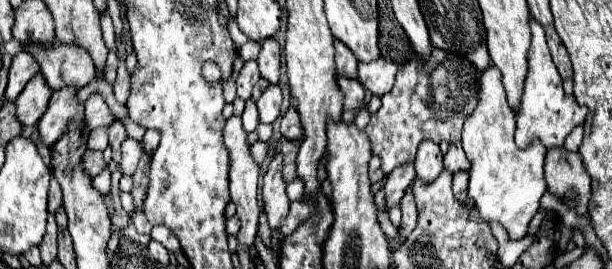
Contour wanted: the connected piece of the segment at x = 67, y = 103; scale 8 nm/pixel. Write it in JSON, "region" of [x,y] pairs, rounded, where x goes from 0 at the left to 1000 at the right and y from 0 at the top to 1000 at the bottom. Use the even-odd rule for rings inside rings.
{"region":[[[101,323],[85,346],[82,390],[69,442],[62,450],[62,487],[69,524],[82,546],[98,517],[105,472],[114,442],[134,442],[137,435],[137,390],[124,368],[124,323]]]}

